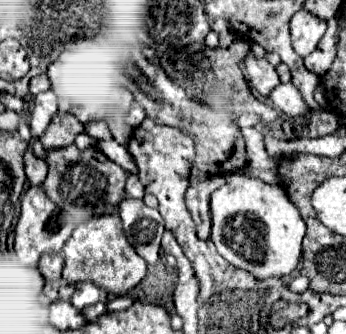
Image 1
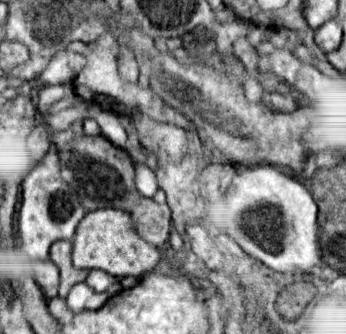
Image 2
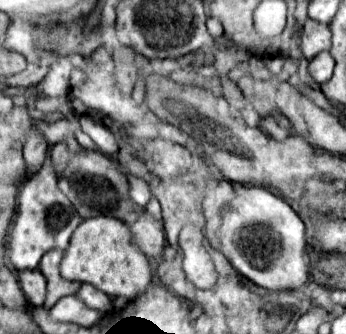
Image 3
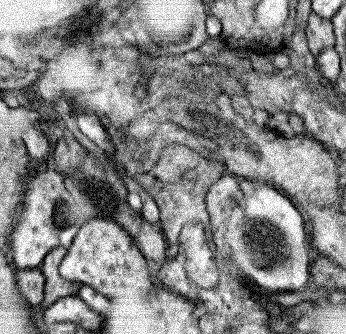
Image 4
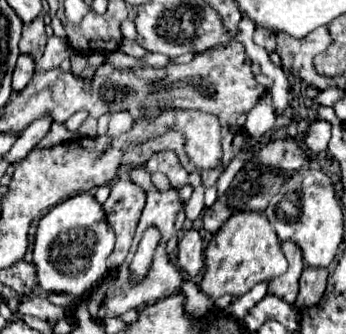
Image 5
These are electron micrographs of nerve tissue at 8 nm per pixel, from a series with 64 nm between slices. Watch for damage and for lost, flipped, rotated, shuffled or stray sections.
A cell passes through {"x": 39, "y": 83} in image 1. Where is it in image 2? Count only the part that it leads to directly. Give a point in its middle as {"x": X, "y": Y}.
{"x": 58, "y": 74}

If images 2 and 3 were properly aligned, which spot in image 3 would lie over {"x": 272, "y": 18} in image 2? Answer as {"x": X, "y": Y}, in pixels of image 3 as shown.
{"x": 268, "y": 45}

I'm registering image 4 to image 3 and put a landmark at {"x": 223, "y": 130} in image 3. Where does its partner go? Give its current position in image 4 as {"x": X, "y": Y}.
{"x": 226, "y": 125}

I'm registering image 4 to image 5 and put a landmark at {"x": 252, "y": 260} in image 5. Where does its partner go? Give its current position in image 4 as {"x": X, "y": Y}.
{"x": 95, "y": 264}

